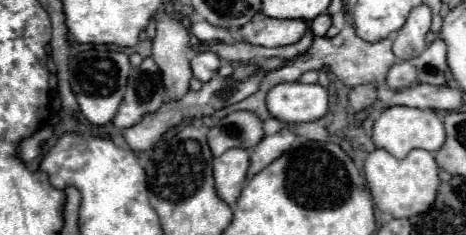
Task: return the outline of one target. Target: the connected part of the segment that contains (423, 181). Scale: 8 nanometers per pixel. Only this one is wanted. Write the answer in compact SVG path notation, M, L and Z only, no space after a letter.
M374 149L366 157L364 173L376 207L384 213L390 213L392 217L412 217L412 215L424 213L434 203L434 197L440 185L438 165L432 153L424 149L414 149L404 159L396 159L384 149Z

